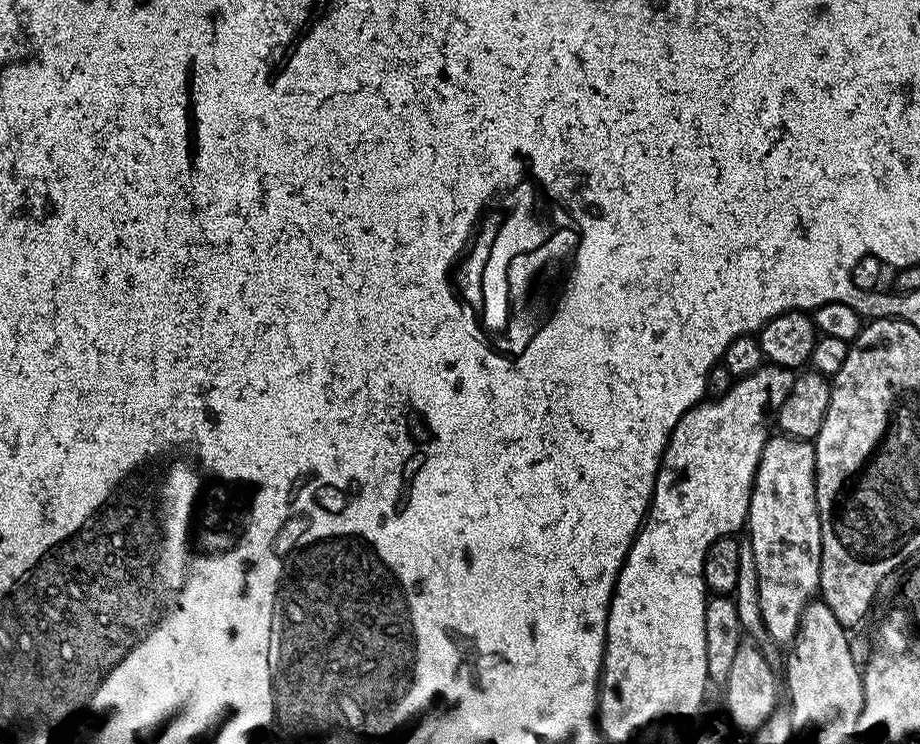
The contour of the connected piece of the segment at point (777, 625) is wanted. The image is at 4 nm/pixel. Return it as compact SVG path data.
M783 434L769 435L758 462L756 481L752 483L752 504L748 507L748 523L746 525L747 539L751 541L754 560L757 563L758 582L760 583L761 614L764 619L767 639L776 646L791 645L796 636L798 622L802 618L802 610L812 603L820 592L820 559L822 558L822 542L820 541L820 511L816 501L816 446L812 440L802 440L799 436L785 436Z

